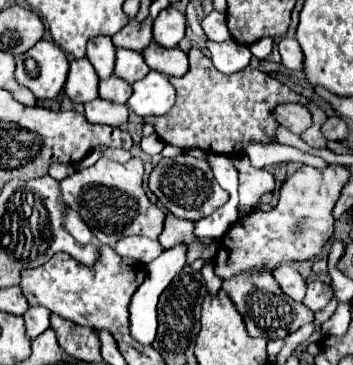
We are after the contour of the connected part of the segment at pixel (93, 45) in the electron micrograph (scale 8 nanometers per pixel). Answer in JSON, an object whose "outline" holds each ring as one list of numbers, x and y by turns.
{"outline":[[93,37,87,43,87,59,95,67,99,79,107,79,113,75,115,63,115,47,109,37]]}

